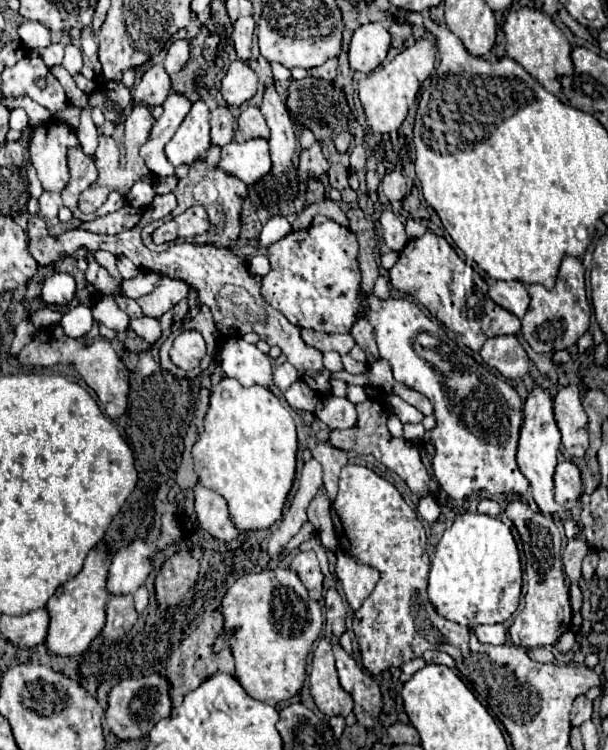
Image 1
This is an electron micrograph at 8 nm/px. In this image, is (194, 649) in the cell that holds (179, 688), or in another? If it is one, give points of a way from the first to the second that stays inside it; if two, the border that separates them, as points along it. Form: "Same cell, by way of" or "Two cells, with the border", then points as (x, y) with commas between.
Same cell, by way of (188, 670)

